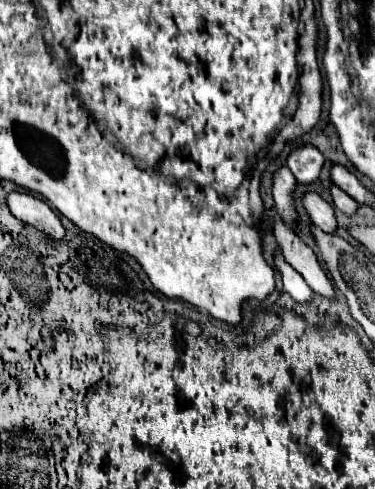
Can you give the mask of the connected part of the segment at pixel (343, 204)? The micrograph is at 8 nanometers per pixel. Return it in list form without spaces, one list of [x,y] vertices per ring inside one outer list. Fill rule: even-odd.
[[[332,187],[330,193],[332,193],[332,197],[334,197],[334,205],[336,205],[336,209],[340,209],[342,213],[346,213],[346,215],[354,215],[354,213],[358,211],[358,203],[356,203],[348,193],[340,191],[340,187]]]

